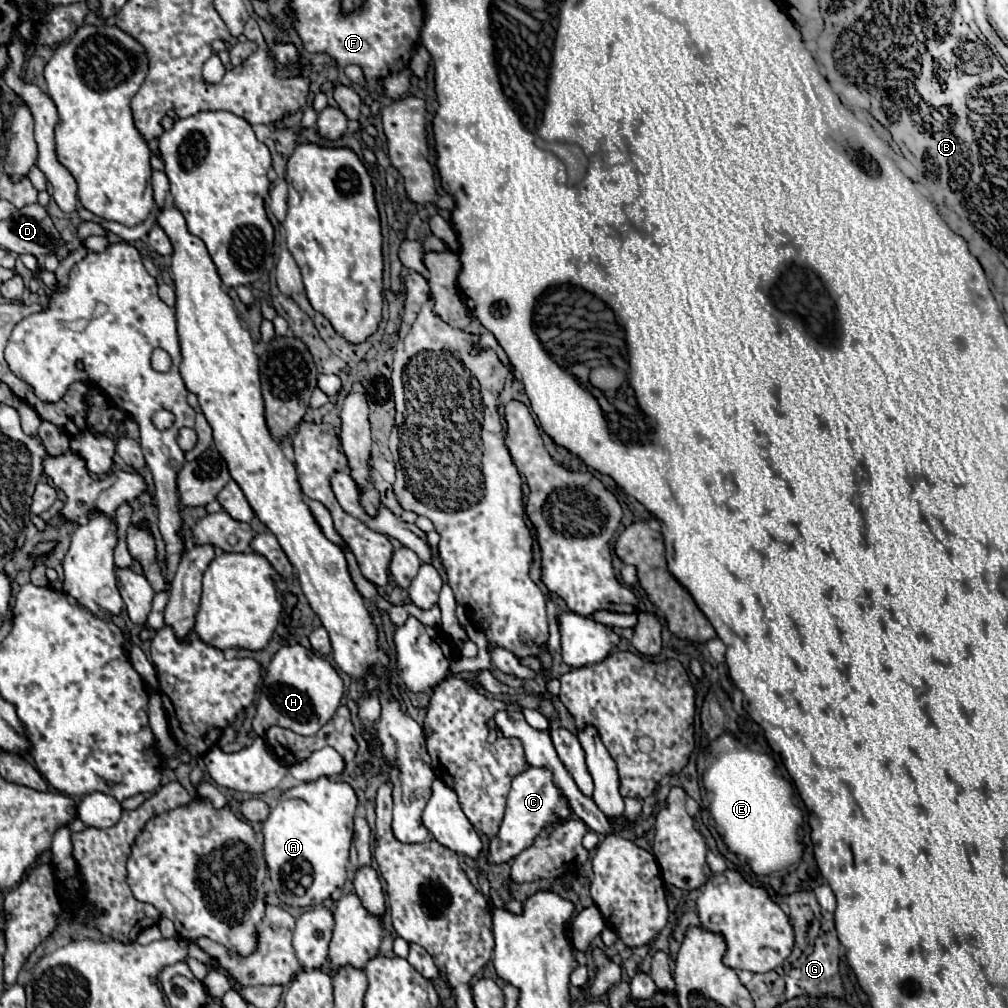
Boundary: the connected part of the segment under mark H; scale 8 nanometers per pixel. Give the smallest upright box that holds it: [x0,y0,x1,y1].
[253,644,343,736]

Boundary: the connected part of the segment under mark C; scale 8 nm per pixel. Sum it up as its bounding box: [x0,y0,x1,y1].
[487,768,571,866]

